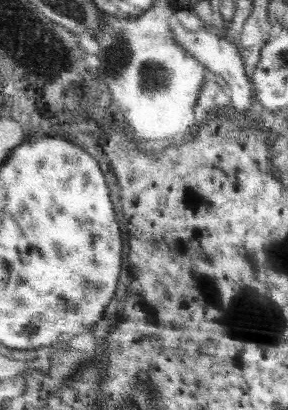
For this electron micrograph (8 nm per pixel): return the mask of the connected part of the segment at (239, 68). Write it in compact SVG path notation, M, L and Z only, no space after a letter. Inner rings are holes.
M171 16L169 22L171 23L170 27L173 38L187 51L187 54L190 54L202 65L205 65L210 72L221 75L222 79L227 83L227 86L230 87L230 107L236 111L235 115L248 118L251 109L250 97L252 97L252 81L248 79L248 76L246 75L243 59L237 44L222 39L217 35L216 30L208 31L205 28L199 29L198 31L186 31L173 16ZM244 113L246 113L246 115L244 115Z

